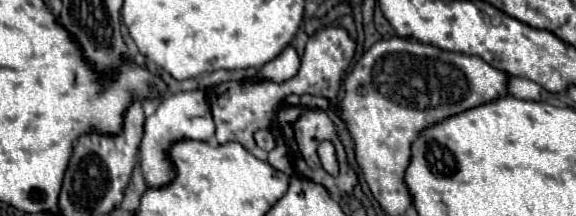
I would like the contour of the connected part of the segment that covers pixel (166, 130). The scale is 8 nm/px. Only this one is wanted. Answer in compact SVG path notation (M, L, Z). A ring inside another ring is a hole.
M185 91L161 101L157 111L145 119L145 135L141 141L141 169L147 187L165 187L173 179L173 163L169 163L169 147L181 139L209 141L215 135L215 123L203 91Z

